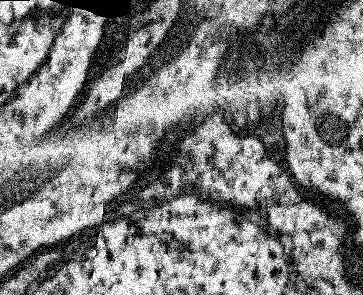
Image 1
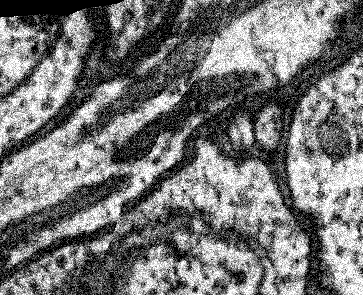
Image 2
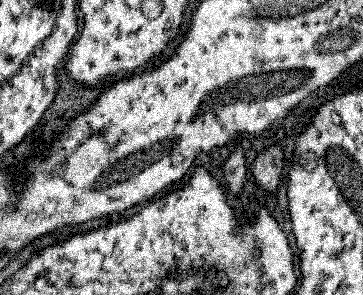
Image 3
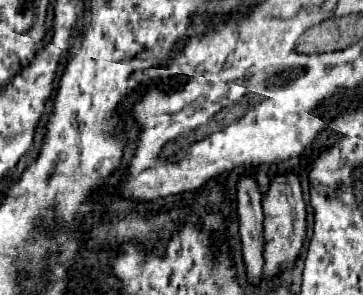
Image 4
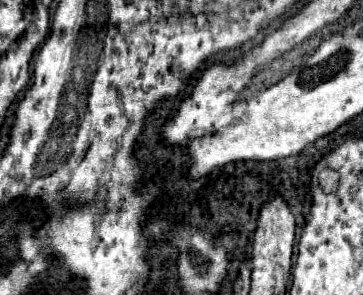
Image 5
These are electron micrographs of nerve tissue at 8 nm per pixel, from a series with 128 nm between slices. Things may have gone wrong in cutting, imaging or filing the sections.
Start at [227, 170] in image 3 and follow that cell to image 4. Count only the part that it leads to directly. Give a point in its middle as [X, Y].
[250, 200]

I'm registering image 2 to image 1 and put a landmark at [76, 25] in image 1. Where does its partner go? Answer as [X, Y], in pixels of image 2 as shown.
[80, 23]

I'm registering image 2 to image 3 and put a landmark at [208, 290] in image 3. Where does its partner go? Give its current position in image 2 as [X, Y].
[212, 280]

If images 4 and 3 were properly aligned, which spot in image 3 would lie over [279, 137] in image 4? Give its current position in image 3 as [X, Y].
[266, 134]

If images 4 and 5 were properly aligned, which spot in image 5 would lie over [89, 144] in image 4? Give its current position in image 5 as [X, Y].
[76, 141]

